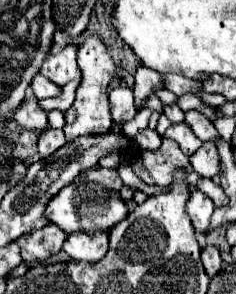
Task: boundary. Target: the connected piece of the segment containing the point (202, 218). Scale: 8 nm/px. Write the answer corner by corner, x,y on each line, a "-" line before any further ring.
192,189
186,211
188,211
192,225
198,233
206,233
210,229
210,217
212,217
212,211
214,211
214,203
212,203
210,197
200,193
198,189

